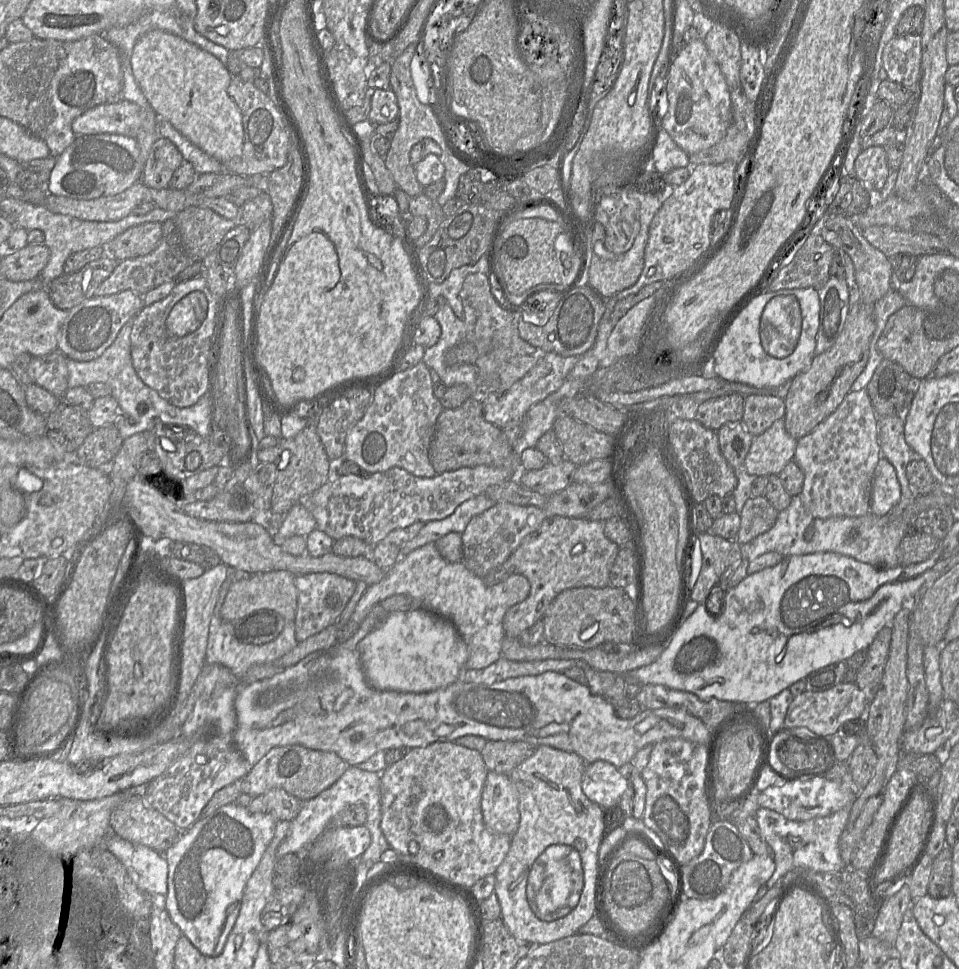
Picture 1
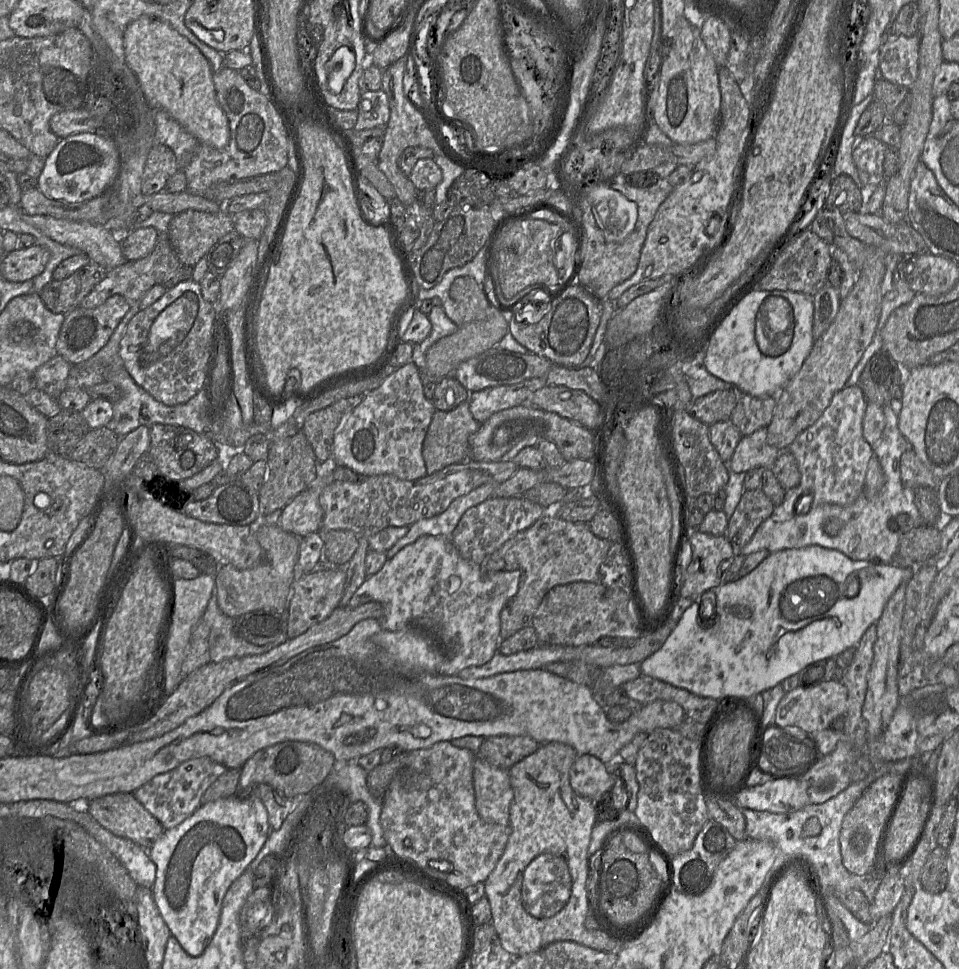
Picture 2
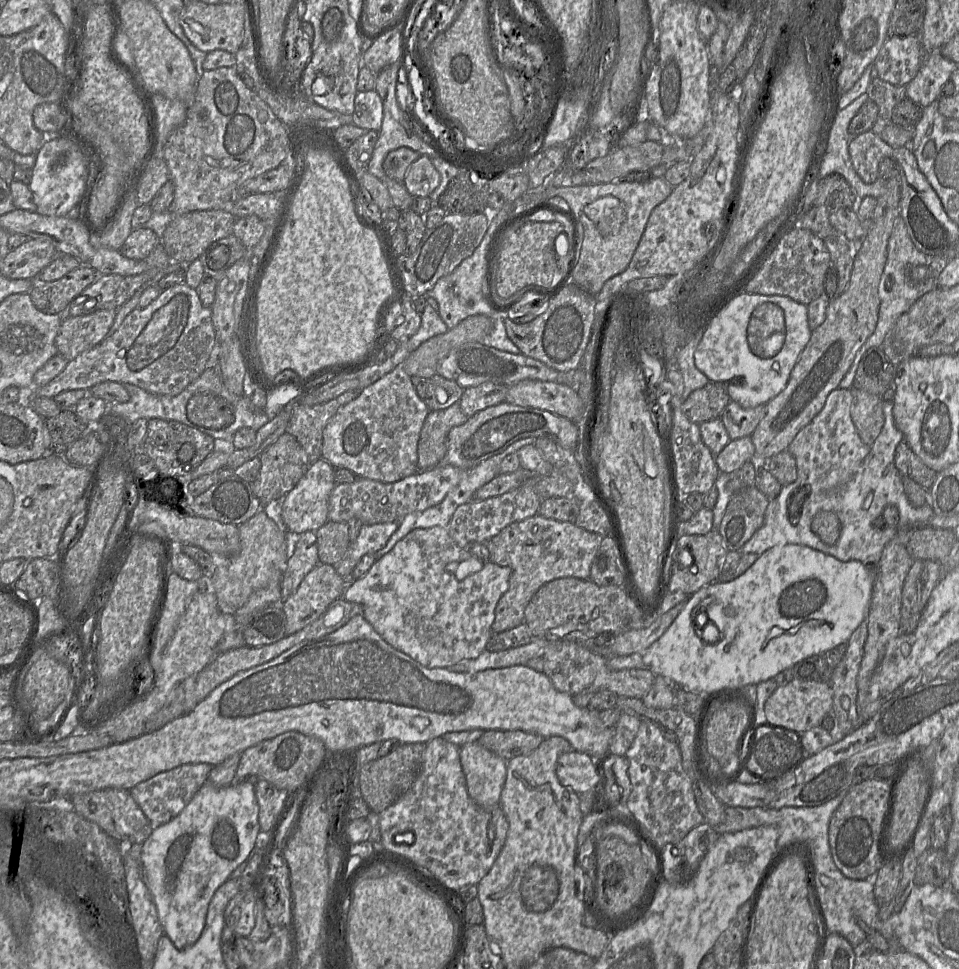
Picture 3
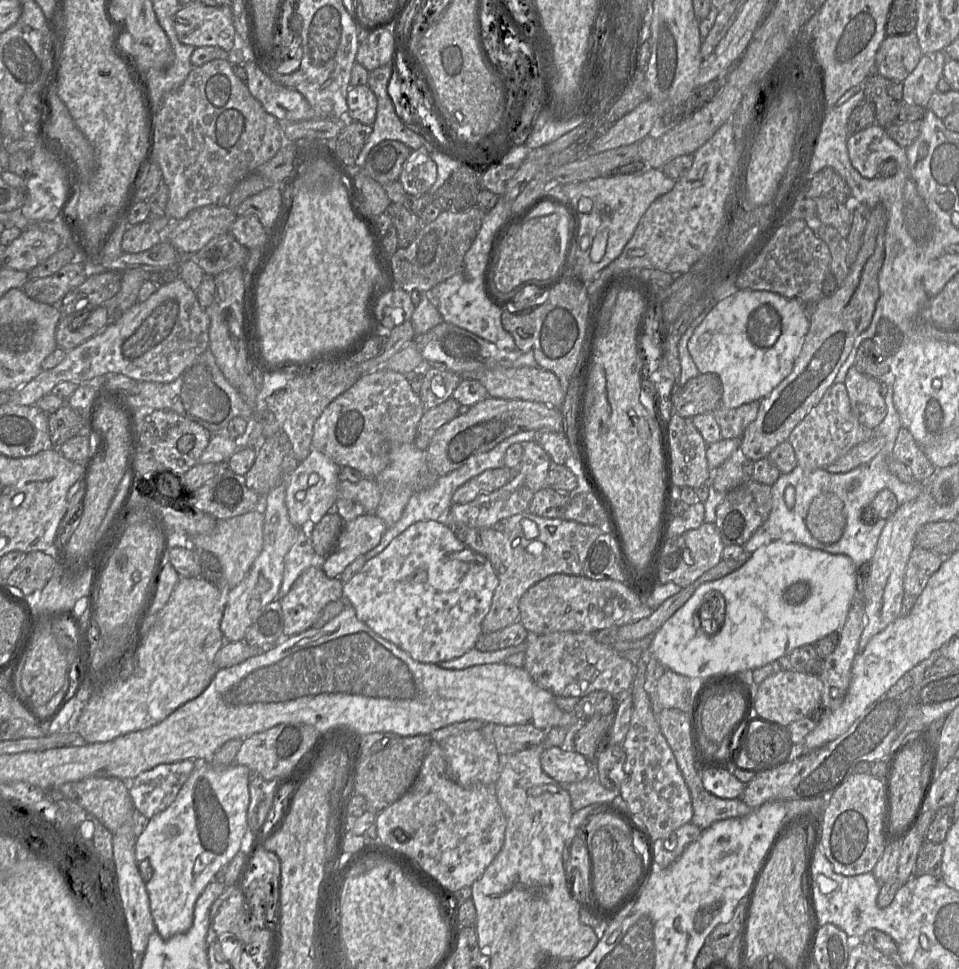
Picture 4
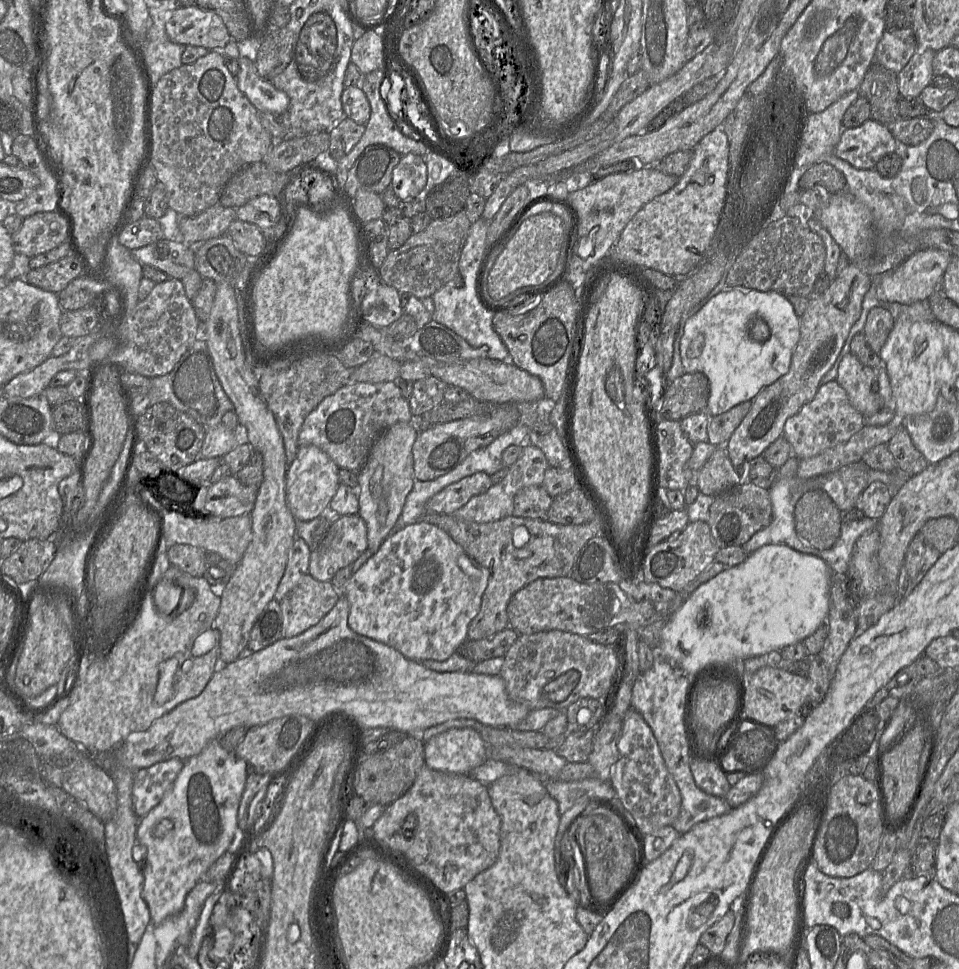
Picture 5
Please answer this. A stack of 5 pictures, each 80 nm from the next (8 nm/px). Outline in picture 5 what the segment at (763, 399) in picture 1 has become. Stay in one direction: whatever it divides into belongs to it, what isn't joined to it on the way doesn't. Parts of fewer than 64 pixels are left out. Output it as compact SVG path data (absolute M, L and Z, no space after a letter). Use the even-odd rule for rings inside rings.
M751 400L742 402L722 414L712 416L708 423L708 442L724 446L751 409Z

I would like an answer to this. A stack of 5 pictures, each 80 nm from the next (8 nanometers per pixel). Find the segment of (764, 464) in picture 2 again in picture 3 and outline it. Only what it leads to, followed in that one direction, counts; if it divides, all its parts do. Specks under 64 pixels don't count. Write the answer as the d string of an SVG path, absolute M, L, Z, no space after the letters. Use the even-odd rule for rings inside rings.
M750 436L731 440L715 456L715 462L721 473L730 474L741 468L746 462L755 460L755 446Z

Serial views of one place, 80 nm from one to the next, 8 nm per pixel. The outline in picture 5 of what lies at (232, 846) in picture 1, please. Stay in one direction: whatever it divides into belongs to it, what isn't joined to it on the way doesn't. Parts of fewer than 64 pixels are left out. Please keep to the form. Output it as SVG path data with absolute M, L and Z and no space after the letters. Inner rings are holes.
M214 739L184 766L161 802L139 818L133 857L143 876L143 898L151 922L159 924L177 914L185 898L208 868L231 845L238 829L239 804L247 776L254 770Z

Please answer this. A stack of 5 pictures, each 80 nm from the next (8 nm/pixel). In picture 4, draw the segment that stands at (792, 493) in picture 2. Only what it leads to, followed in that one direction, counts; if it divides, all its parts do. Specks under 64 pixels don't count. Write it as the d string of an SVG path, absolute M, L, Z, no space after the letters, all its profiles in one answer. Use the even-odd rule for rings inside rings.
M887 372L880 378L881 391L885 396L887 414L874 430L876 436L885 440L880 452L868 463L847 473L829 473L825 469L805 471L797 465L790 473L780 474L771 486L772 509L764 524L744 544L746 553L752 554L761 546L774 541L800 544L831 555L844 555L853 564L864 570L872 560L878 539L885 525L881 518L875 518L870 512L870 505L876 495L883 489L890 490L897 499L898 505L913 501L924 490L924 485L916 482L903 482L892 474L887 459L892 455L894 443L901 428L901 422L893 403L893 377ZM788 487L795 489L795 501L792 508L785 502L785 491Z

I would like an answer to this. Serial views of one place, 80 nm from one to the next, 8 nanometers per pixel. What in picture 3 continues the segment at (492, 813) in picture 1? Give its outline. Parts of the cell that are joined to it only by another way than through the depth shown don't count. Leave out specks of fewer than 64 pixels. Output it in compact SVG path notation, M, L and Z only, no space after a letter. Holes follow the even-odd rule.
M478 741L461 746L459 756L470 798L483 808L500 805L501 792L507 775L507 761L481 746Z

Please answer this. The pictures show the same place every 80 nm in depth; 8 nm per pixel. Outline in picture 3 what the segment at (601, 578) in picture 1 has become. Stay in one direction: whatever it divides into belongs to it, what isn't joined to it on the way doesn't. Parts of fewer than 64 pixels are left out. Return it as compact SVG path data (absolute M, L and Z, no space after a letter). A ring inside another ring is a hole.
M540 515L511 523L494 537L463 547L471 554L498 566L510 567L512 574L507 591L495 608L492 633L500 633L524 623L524 611L532 596L545 583L565 577L589 579L591 563L602 535L587 531L573 522L562 522Z

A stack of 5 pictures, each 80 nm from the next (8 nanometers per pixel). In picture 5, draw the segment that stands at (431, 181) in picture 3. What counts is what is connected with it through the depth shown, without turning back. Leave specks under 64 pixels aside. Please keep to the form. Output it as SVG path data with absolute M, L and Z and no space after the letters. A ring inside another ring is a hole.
M403 155L392 173L391 187L401 200L411 200L423 195L427 183L427 165L420 155Z

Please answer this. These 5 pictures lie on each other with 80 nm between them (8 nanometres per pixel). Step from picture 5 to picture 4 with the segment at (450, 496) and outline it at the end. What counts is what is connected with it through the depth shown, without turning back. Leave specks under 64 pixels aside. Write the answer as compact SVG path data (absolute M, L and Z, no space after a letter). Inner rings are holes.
M507 467L491 469L470 479L460 486L452 496L452 503L463 505L480 495L489 494L508 483L514 476L514 470Z

